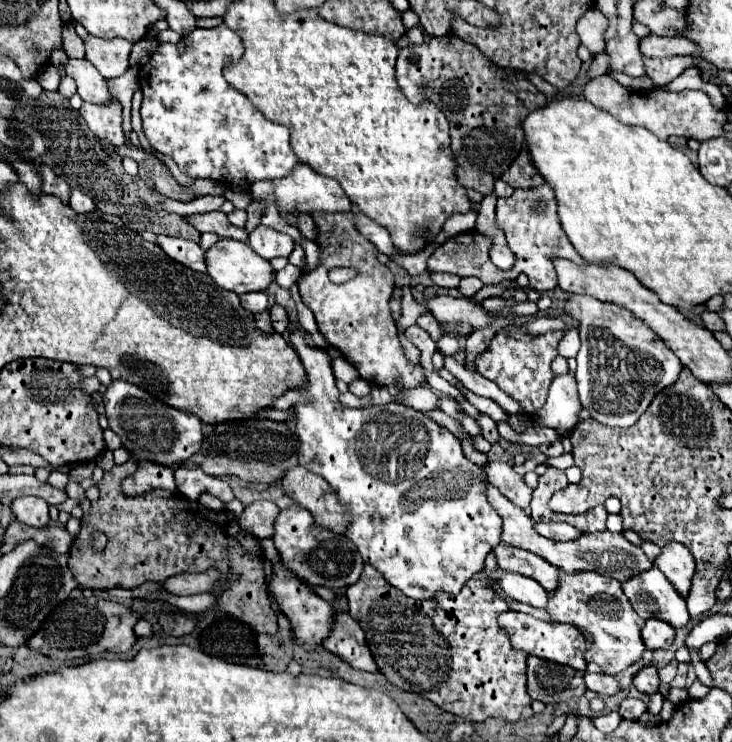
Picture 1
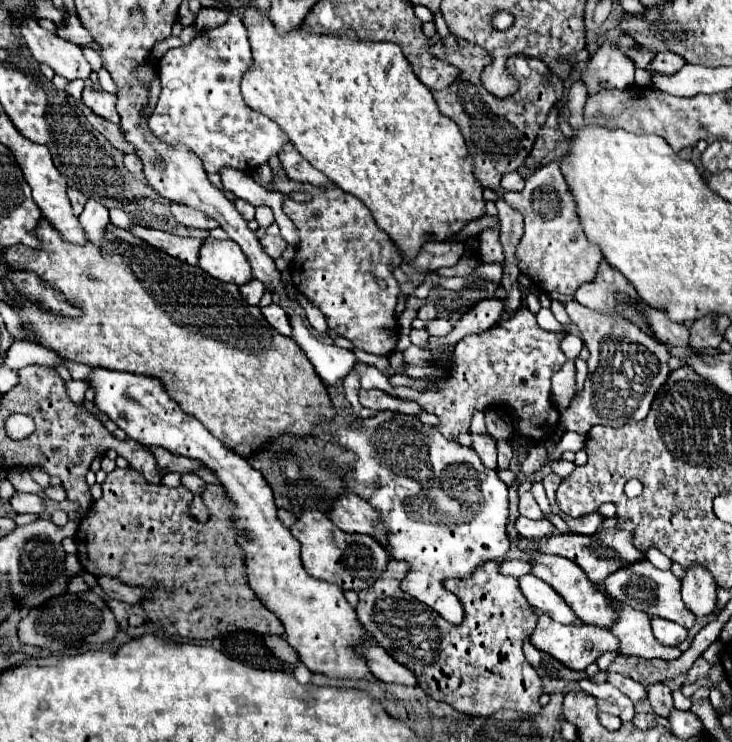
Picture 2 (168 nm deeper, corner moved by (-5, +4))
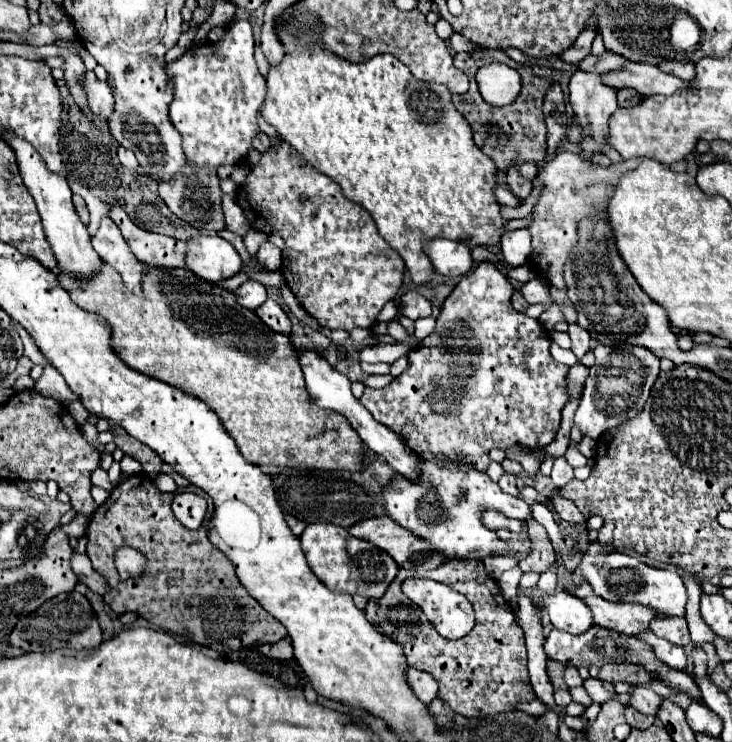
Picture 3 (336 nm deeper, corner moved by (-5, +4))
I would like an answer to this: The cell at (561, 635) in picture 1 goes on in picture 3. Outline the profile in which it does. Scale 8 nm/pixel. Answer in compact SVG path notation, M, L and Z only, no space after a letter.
M594 625L592 629L588 629L584 635L568 635L564 631L552 629L546 643L544 643L544 651L552 661L558 661L560 665L572 665L572 667L602 667L606 663L634 663L634 665L642 665L646 671L650 671L658 681L662 681L668 687L674 687L682 693L686 693L692 701L700 701L700 689L696 685L696 681L686 673L686 671L678 671L668 667L664 661L660 661L654 653L652 647L648 643L644 643L638 637L630 637L618 631L610 631L604 627Z

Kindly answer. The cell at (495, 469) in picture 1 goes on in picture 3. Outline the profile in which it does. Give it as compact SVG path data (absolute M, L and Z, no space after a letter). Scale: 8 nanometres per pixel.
M528 519L528 533L530 533L530 541L532 541L532 551L526 555L526 559L520 561L520 569L522 573L546 573L554 567L556 563L556 553L554 553L554 547L552 543L548 541L548 533L546 529L534 521L534 519Z

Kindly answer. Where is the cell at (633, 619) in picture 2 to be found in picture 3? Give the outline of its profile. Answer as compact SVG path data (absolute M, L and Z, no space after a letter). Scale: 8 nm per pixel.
M644 631L640 635L636 635L640 639L644 639L648 645L652 645L654 653L658 659L662 659L664 663L668 663L672 669L686 669L688 665L688 657L684 653L684 649L680 645L672 645L664 639L658 639L656 635L652 635L652 631Z

